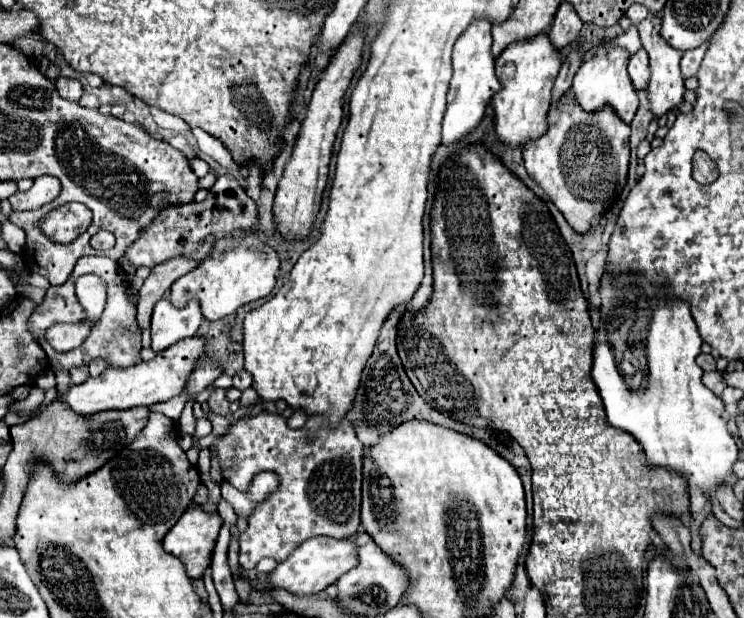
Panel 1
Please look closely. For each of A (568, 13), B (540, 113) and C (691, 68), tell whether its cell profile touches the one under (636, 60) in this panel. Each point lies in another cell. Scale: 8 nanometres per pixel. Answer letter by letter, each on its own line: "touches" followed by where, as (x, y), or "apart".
A: apart
B: apart
C: apart

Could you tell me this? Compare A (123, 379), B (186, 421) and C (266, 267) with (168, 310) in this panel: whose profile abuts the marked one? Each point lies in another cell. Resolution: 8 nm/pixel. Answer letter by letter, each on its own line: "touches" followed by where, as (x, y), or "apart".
A: touches (175, 343)
B: apart
C: touches (199, 304)

